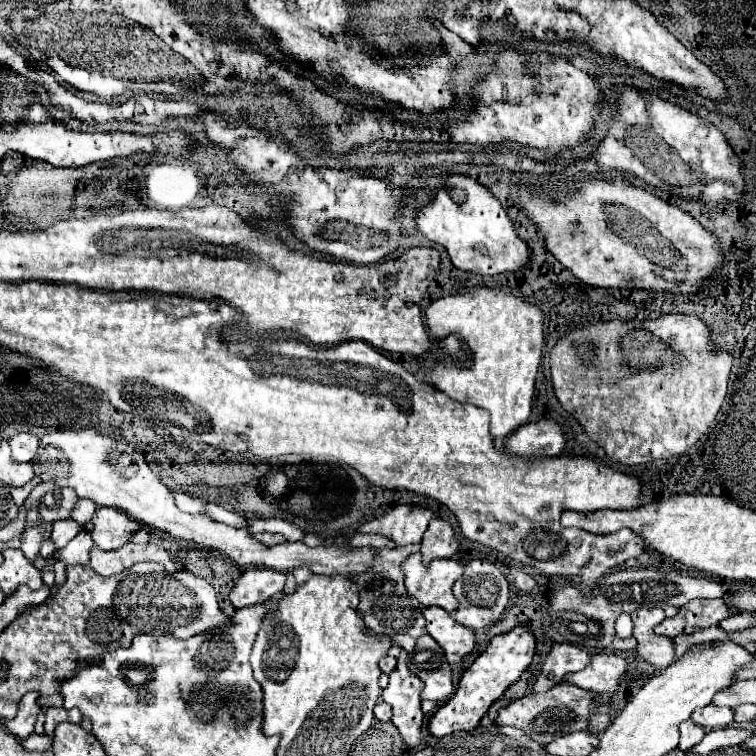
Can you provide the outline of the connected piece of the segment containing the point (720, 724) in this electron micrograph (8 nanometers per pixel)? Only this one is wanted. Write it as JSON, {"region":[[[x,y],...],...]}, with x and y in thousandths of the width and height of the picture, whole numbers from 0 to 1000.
{"region":[[[939,931],[931,939],[918,939],[915,952],[923,960],[929,960],[934,968],[950,966],[950,963],[960,963],[963,958],[968,958],[968,939],[966,937],[950,937],[950,934]]]}

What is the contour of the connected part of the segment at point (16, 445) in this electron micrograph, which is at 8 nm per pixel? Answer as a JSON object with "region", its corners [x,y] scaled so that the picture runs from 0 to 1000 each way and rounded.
{"region":[[[26,571],[13,579],[13,593],[16,593],[16,606],[21,611],[42,611],[48,595],[50,595],[50,579],[37,571]]]}

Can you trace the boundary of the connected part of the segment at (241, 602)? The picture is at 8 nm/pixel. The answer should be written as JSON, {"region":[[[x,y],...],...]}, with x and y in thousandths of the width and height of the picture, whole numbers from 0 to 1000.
{"region":[[[357,751],[325,754],[310,772],[304,783],[304,796],[310,804],[347,799],[376,780],[378,759]]]}

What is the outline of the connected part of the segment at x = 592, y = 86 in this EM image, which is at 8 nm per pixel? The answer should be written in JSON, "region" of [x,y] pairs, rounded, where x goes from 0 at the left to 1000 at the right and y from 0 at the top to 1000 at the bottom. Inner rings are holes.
{"region":[[[661,63],[659,77],[659,93],[630,114],[638,135],[611,159],[616,164],[616,190],[680,188],[738,206],[759,198],[780,180],[788,153],[802,140],[802,127],[775,95],[728,71],[696,77],[683,66]],[[696,95],[709,98],[709,103]]]}

